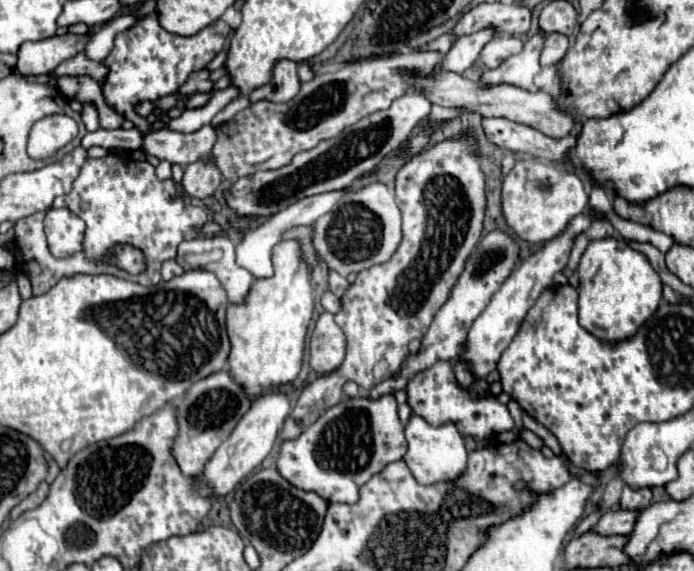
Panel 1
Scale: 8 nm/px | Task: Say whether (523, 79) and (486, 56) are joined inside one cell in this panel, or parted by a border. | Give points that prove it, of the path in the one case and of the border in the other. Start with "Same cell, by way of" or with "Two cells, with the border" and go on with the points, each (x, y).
Two cells, with the border (481, 67), (497, 68), (509, 57), (521, 53), (524, 47), (524, 39)

